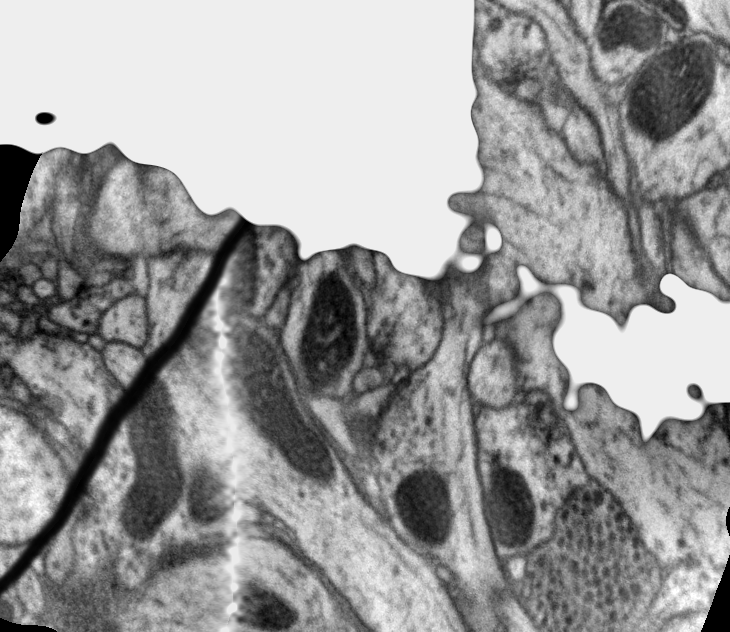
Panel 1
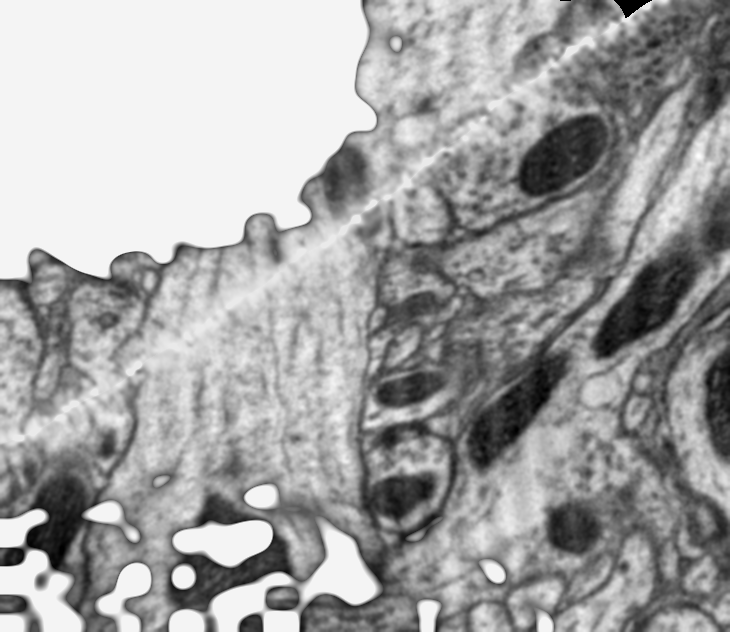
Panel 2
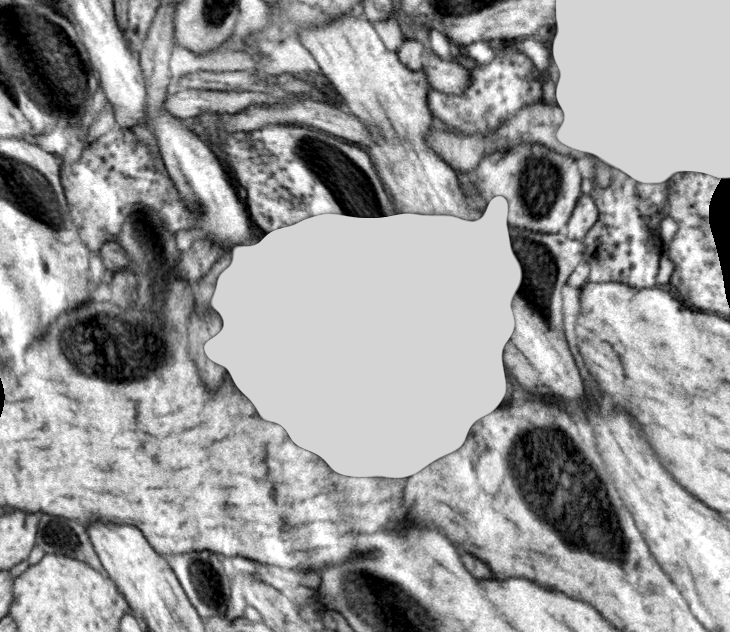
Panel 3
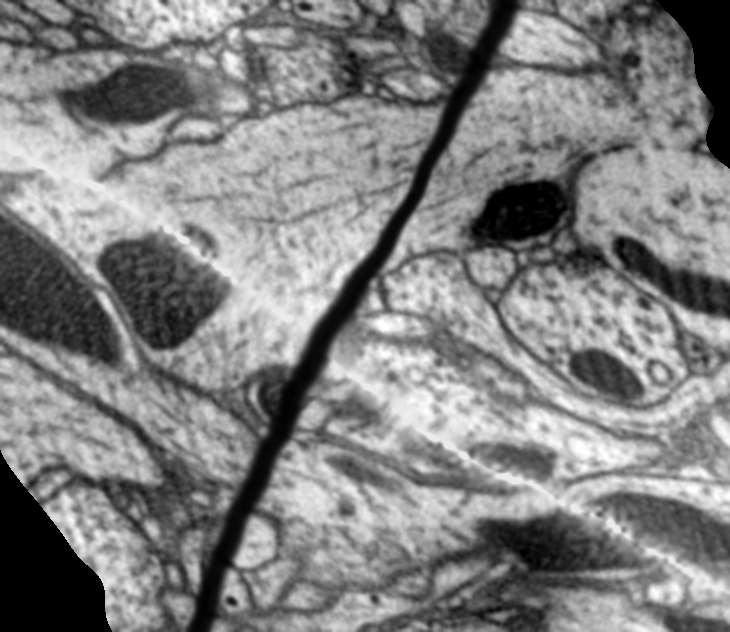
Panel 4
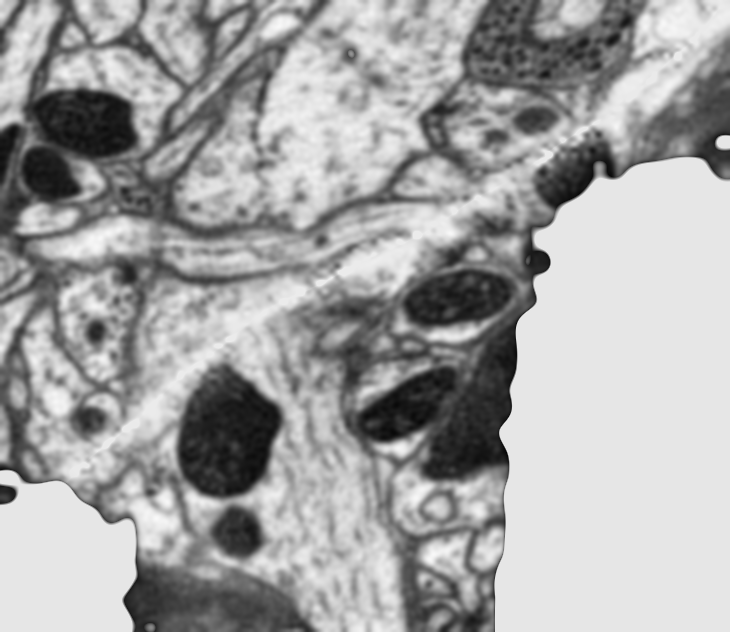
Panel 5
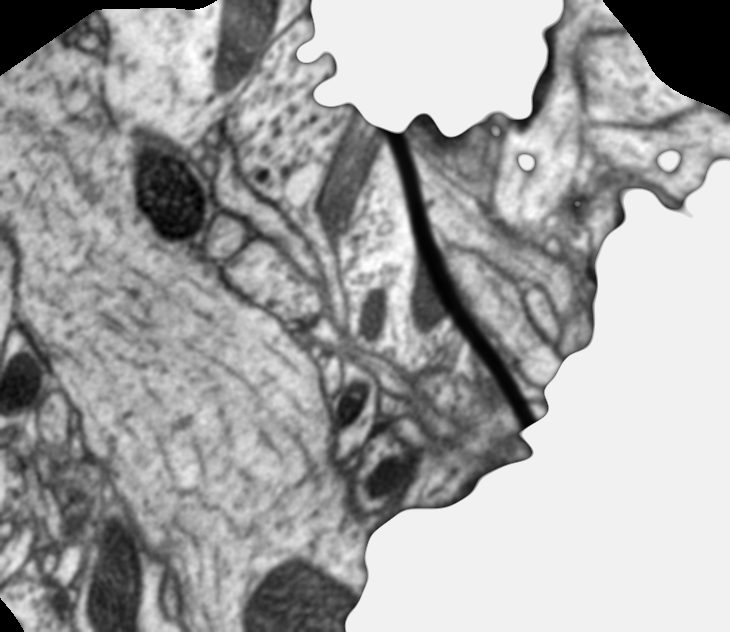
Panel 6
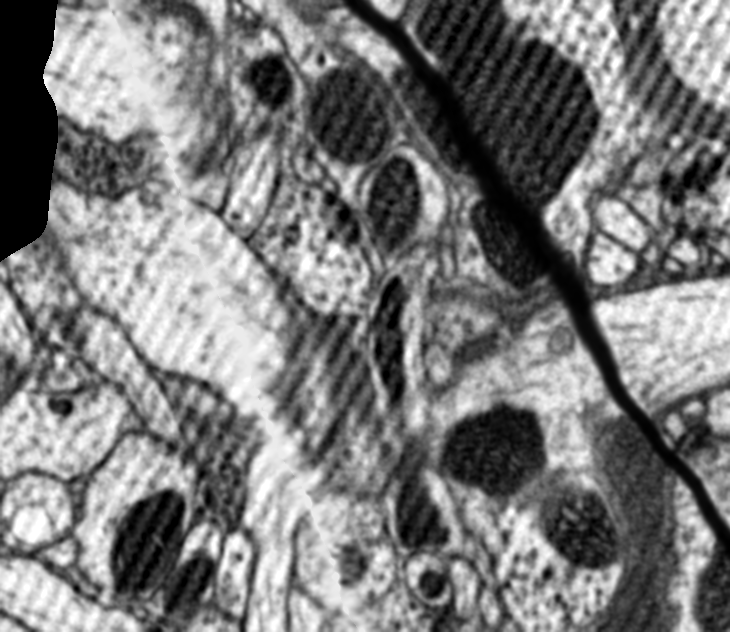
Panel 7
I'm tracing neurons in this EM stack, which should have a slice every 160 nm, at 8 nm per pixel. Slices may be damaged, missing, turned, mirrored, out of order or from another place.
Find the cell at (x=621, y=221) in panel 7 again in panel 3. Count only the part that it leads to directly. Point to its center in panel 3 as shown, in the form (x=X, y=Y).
(x=528, y=188)

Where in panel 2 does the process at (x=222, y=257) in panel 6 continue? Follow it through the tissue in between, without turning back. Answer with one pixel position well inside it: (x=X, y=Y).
(x=421, y=219)

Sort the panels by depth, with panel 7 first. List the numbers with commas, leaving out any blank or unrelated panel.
7, 5, 1, 2, 4, 6, 3

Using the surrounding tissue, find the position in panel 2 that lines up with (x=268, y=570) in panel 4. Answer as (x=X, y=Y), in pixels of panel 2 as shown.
(x=573, y=571)

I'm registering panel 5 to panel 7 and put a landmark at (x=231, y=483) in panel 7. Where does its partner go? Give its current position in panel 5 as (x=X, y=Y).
(x=162, y=205)

